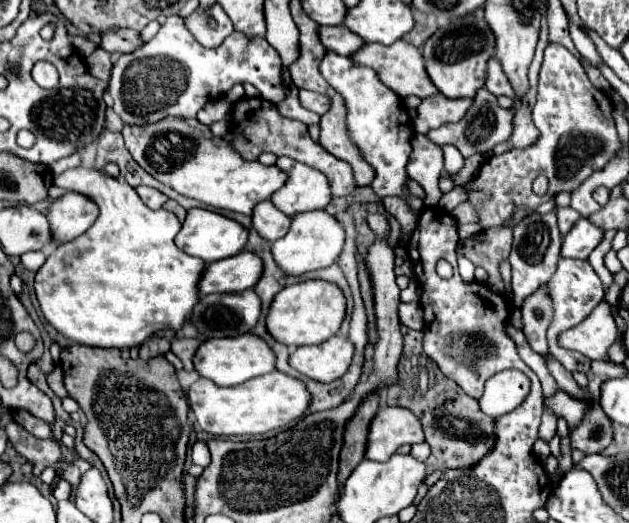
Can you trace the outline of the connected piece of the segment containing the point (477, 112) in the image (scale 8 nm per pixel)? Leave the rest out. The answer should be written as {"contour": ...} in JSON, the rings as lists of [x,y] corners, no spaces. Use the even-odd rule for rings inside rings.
{"contour":[[[480,88],[476,92],[476,96],[474,96],[474,104],[470,106],[470,110],[466,112],[466,116],[460,122],[444,124],[440,128],[434,128],[426,136],[430,136],[430,140],[434,140],[440,146],[442,144],[454,144],[462,152],[462,156],[484,154],[484,152],[492,150],[496,144],[500,144],[500,142],[510,138],[510,134],[512,134],[512,118],[518,112],[518,108],[520,108],[520,102],[514,104],[512,108],[500,108],[496,96],[490,90]]]}

